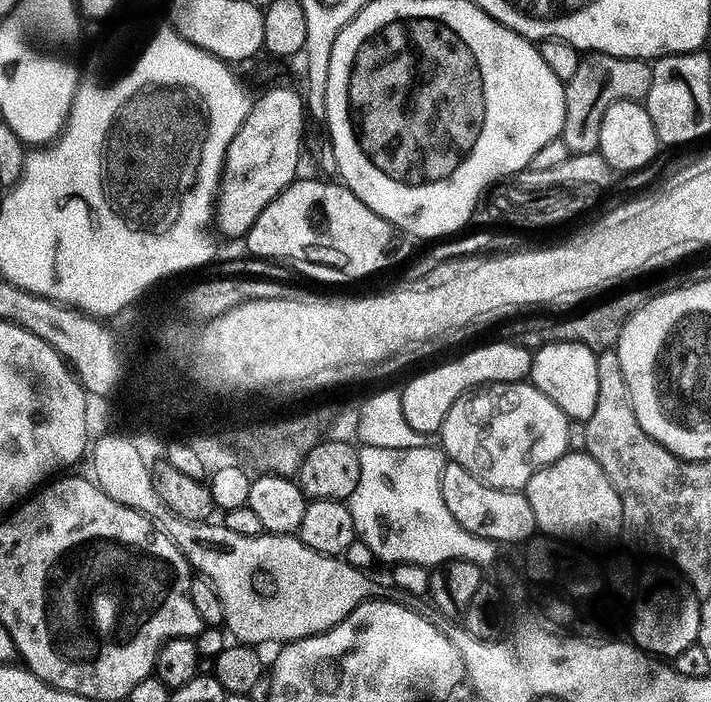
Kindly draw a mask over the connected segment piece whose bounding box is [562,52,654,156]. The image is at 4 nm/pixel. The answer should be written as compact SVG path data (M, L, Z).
M594 52L583 57L584 61L576 68L572 77L567 77L566 122L563 140L574 156L585 156L600 151L602 122L606 110L618 102L635 100L647 101L650 94L650 82L654 82L652 64L646 60L618 58L610 54Z

